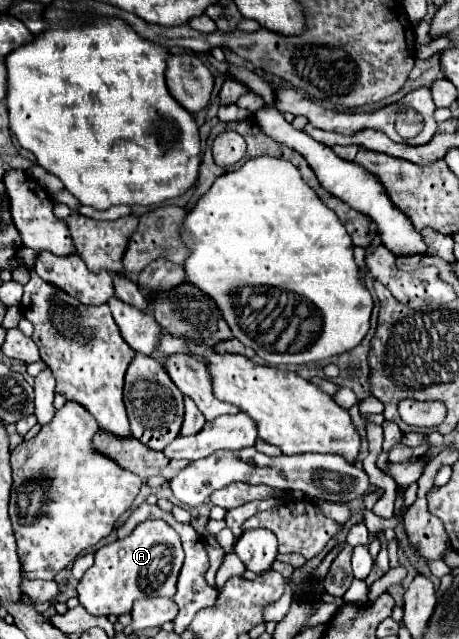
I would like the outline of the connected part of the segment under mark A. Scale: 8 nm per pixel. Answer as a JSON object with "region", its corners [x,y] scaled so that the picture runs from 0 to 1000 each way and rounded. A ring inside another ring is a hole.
{"region":[[[322,814],[292,826],[292,833],[266,845],[209,861],[200,889],[170,911],[170,939],[205,964],[257,964],[288,955],[292,939],[383,930],[383,908],[401,879],[401,861],[388,836],[353,814]]]}

